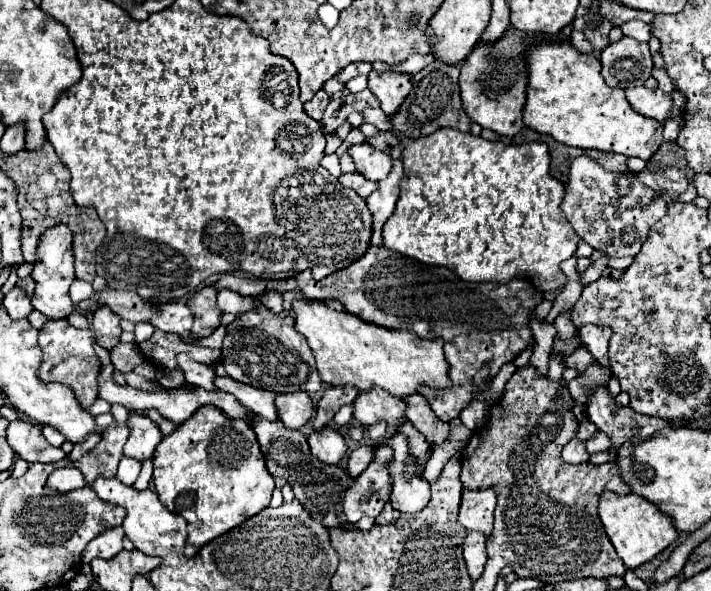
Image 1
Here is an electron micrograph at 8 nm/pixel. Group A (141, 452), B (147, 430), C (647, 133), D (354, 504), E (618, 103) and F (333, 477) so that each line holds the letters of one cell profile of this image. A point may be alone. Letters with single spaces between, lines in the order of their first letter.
A B
C E
D
F

